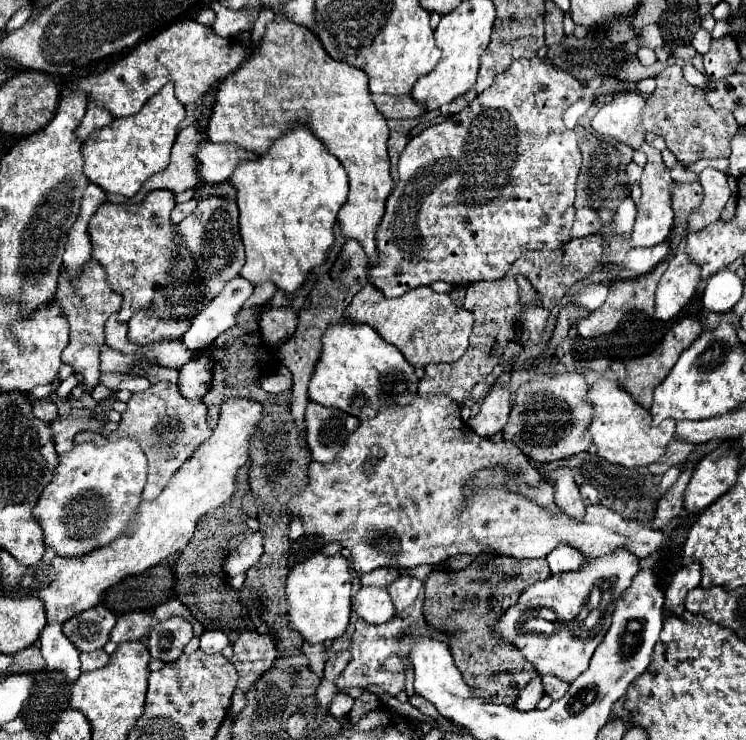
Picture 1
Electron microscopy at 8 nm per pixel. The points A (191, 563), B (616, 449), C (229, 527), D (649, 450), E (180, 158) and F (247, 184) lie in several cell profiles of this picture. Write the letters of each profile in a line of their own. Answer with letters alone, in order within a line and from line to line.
A C
B D
E
F

